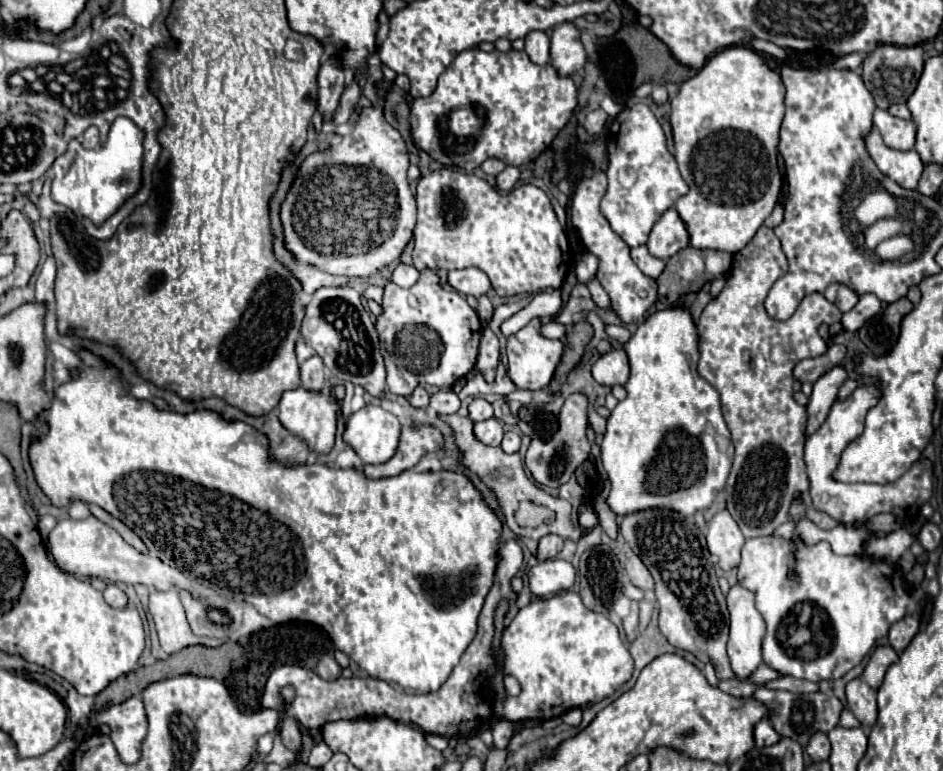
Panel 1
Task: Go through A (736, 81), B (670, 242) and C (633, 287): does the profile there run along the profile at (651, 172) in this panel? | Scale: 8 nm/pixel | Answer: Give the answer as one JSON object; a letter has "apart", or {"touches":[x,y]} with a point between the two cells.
{"A":{"touches":[681,176]},"B":{"touches":[656,222]},"C":{"touches":[606,217]}}

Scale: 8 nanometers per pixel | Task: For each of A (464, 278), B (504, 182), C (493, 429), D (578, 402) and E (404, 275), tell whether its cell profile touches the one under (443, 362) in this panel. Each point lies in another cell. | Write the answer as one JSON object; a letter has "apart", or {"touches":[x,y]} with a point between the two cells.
{"A":{"touches":[458,292]},"B":"apart","C":"apart","D":"apart","E":{"touches":[406,287]}}

